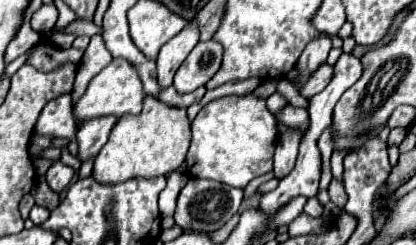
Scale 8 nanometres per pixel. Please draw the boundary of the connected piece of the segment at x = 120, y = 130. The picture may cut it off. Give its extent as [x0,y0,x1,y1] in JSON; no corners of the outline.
[93,96,191,182]

